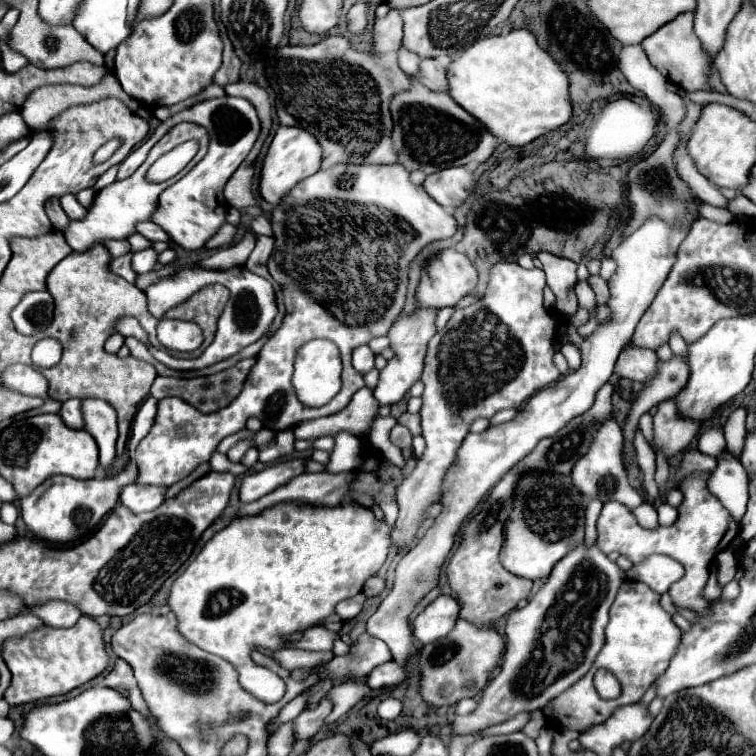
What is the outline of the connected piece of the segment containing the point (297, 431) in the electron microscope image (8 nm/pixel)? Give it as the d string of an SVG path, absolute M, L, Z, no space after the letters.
M362 387L354 393L352 401L338 413L330 417L320 417L314 421L302 421L292 431L299 440L316 440L322 436L335 436L340 431L348 431L356 437L366 437L368 427L374 421L378 403L372 397L368 387Z

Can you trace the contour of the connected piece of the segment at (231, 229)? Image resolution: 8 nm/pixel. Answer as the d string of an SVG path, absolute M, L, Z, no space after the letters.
M226 223L226 225L206 243L206 247L208 247L208 249L218 249L218 247L230 245L232 239L234 239L234 235L236 235L236 227L230 225L230 223Z

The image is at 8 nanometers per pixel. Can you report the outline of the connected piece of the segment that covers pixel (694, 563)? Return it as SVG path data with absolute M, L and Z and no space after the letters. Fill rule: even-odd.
M694 475L690 479L686 479L686 483L682 485L682 493L684 493L684 501L678 507L678 519L674 525L670 527L656 527L656 529L644 529L638 525L634 513L630 509L626 509L622 503L604 503L602 513L598 517L598 525L600 525L600 549L604 553L612 553L618 551L622 555L626 555L632 563L642 561L644 557L652 555L652 553L660 553L660 555L668 555L672 559L676 559L678 563L682 563L684 567L684 577L680 581L676 581L672 585L672 601L680 607L692 609L692 611L706 611L708 601L702 599L700 591L708 581L708 573L710 573L710 563L712 559L724 551L730 541L738 535L738 525L734 523L734 519L730 517L730 513L724 509L724 505L710 495L710 491L706 489L706 477L704 475ZM732 527L736 527L736 531L728 531Z

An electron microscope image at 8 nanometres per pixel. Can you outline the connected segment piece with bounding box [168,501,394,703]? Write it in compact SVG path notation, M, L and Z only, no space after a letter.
M296 501L272 505L252 517L236 517L228 527L218 531L172 583L168 607L178 619L178 631L194 645L230 661L240 673L240 685L264 703L282 699L278 679L268 683L268 671L252 661L254 649L280 651L286 637L318 625L334 613L336 603L362 591L368 577L376 575L384 565L388 551L394 547L394 525L376 519L370 507L346 501L336 507L318 507Z

